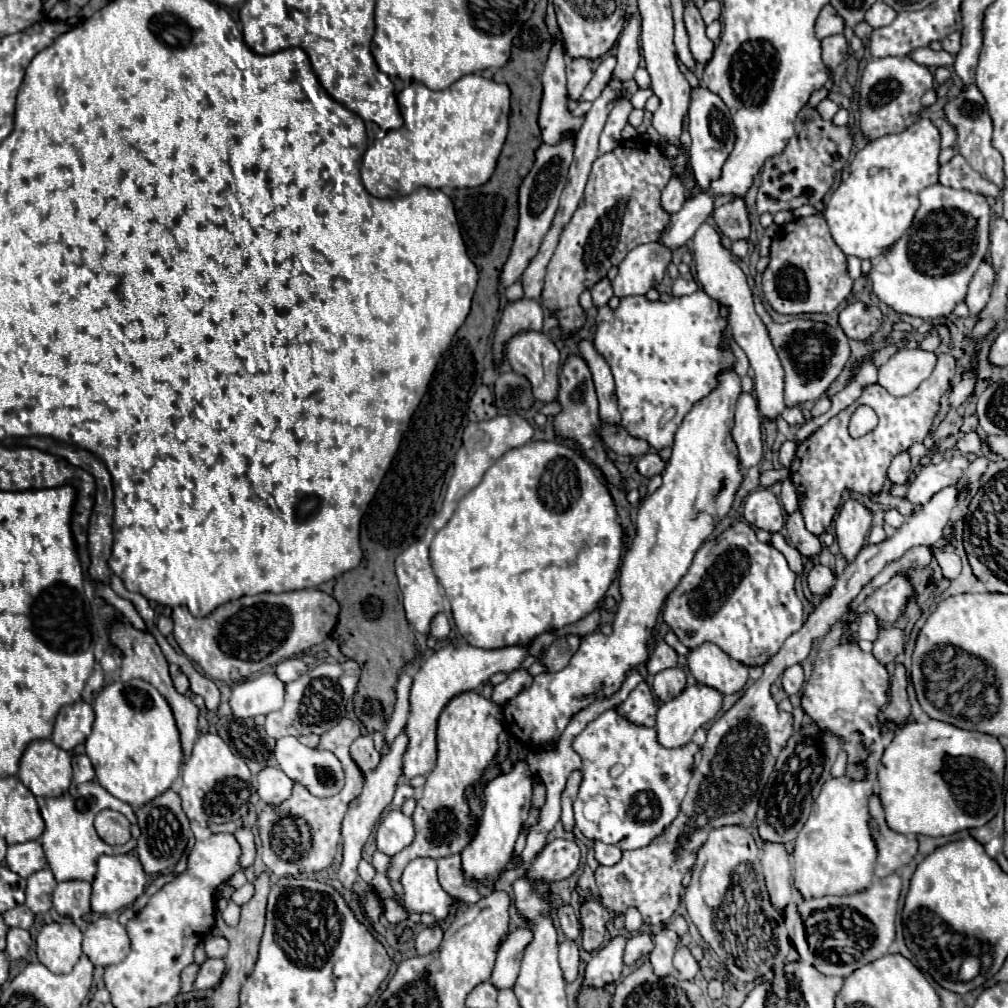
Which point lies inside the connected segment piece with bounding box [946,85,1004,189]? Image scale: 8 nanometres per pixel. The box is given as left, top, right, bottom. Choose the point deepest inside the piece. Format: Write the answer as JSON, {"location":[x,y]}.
{"location":[967,111]}

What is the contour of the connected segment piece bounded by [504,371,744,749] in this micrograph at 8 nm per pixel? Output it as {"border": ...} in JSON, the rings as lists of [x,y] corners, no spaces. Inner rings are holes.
{"border":[[[734,371],[722,373],[718,377],[718,387],[702,401],[698,401],[692,411],[684,417],[682,425],[676,431],[676,441],[672,447],[670,465],[662,475],[662,485],[640,505],[638,519],[636,519],[636,537],[632,541],[632,547],[628,549],[622,569],[620,569],[620,593],[622,601],[618,605],[616,617],[614,617],[614,633],[602,635],[592,633],[586,635],[570,659],[568,667],[564,667],[558,673],[542,673],[534,677],[534,683],[530,689],[518,693],[514,699],[510,699],[504,705],[504,719],[506,727],[512,735],[516,735],[520,741],[528,739],[534,749],[548,747],[552,743],[558,743],[558,737],[562,735],[562,729],[570,723],[570,717],[574,713],[586,709],[586,705],[592,705],[592,701],[602,697],[612,697],[620,687],[622,681],[628,677],[630,671],[638,669],[638,665],[648,661],[648,641],[652,637],[654,625],[658,621],[660,609],[668,597],[668,593],[680,583],[680,579],[686,575],[698,547],[704,543],[704,539],[712,533],[712,529],[728,515],[734,493],[742,485],[742,471],[736,457],[736,445],[732,441],[732,427],[734,427],[734,407],[740,395],[740,377]]]}

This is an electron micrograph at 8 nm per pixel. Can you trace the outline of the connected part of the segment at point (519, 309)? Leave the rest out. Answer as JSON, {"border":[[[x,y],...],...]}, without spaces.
{"border":[[[518,299],[518,301],[512,301],[504,307],[502,311],[502,319],[500,319],[500,325],[496,329],[496,335],[494,335],[494,355],[496,355],[496,361],[500,361],[502,357],[502,349],[504,349],[504,343],[516,335],[518,331],[524,331],[524,329],[534,329],[534,331],[540,331],[542,329],[542,321],[544,321],[544,307],[540,301],[536,299]]]}

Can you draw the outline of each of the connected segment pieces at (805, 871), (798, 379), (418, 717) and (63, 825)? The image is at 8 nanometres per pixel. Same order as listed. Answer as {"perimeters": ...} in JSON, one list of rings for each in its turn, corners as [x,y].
{"perimeters":[[[[878,739],[872,745],[872,753],[866,761],[868,777],[864,781],[852,781],[848,777],[828,779],[822,785],[818,799],[812,805],[812,813],[796,837],[792,851],[794,859],[794,885],[804,899],[826,895],[850,895],[866,889],[874,879],[876,845],[868,829],[868,797],[874,793],[876,763],[886,747],[886,739]]],[[[756,303],[756,311],[762,317],[772,345],[782,361],[784,367],[784,397],[788,405],[800,405],[806,401],[816,401],[826,393],[830,383],[840,375],[842,367],[850,357],[848,337],[842,333],[840,327],[830,327],[826,323],[814,323],[810,319],[794,319],[784,325],[772,323],[770,315],[764,311],[762,303]]],[[[456,643],[456,645],[446,645],[442,647],[442,651],[436,651],[428,657],[428,661],[414,675],[414,685],[410,689],[412,715],[406,723],[410,745],[404,755],[404,775],[408,779],[416,775],[428,775],[436,765],[436,727],[442,709],[460,693],[478,689],[494,673],[514,671],[524,661],[526,655],[528,655],[528,647],[504,647],[494,651],[482,651],[468,643]]],[[[98,781],[78,785],[76,789],[78,789],[80,797],[72,797],[70,793],[66,793],[66,795],[54,797],[54,799],[46,799],[46,797],[38,799],[38,807],[40,807],[42,819],[46,823],[46,829],[40,837],[40,841],[42,841],[42,847],[46,853],[46,861],[52,869],[56,881],[70,881],[70,879],[92,881],[96,875],[96,861],[100,855],[104,855],[104,853],[130,853],[136,847],[136,839],[130,839],[124,845],[112,847],[112,845],[104,843],[94,829],[94,817],[102,809],[120,811],[130,823],[136,823],[136,817],[134,817],[130,805],[112,797]]]]}

